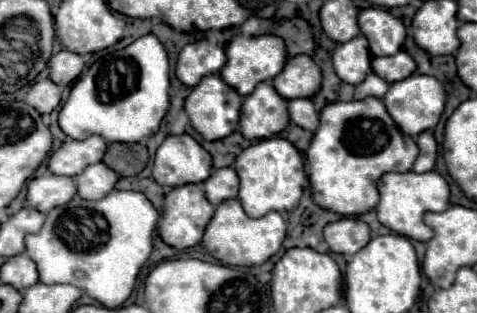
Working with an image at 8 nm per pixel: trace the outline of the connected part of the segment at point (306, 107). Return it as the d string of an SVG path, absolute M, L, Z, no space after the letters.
M296 99L296 101L288 101L288 111L290 111L290 119L292 123L300 125L302 129L308 131L316 131L320 125L320 115L314 109L314 103L310 99Z

